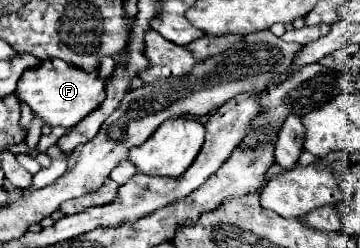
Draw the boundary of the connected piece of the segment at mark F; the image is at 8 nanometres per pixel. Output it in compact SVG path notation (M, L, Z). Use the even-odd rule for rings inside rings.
M58 58L42 62L38 68L24 72L18 80L16 94L20 100L28 102L34 114L38 114L50 126L74 126L84 116L94 112L106 98L106 82L98 70L84 72L72 64L66 64Z

